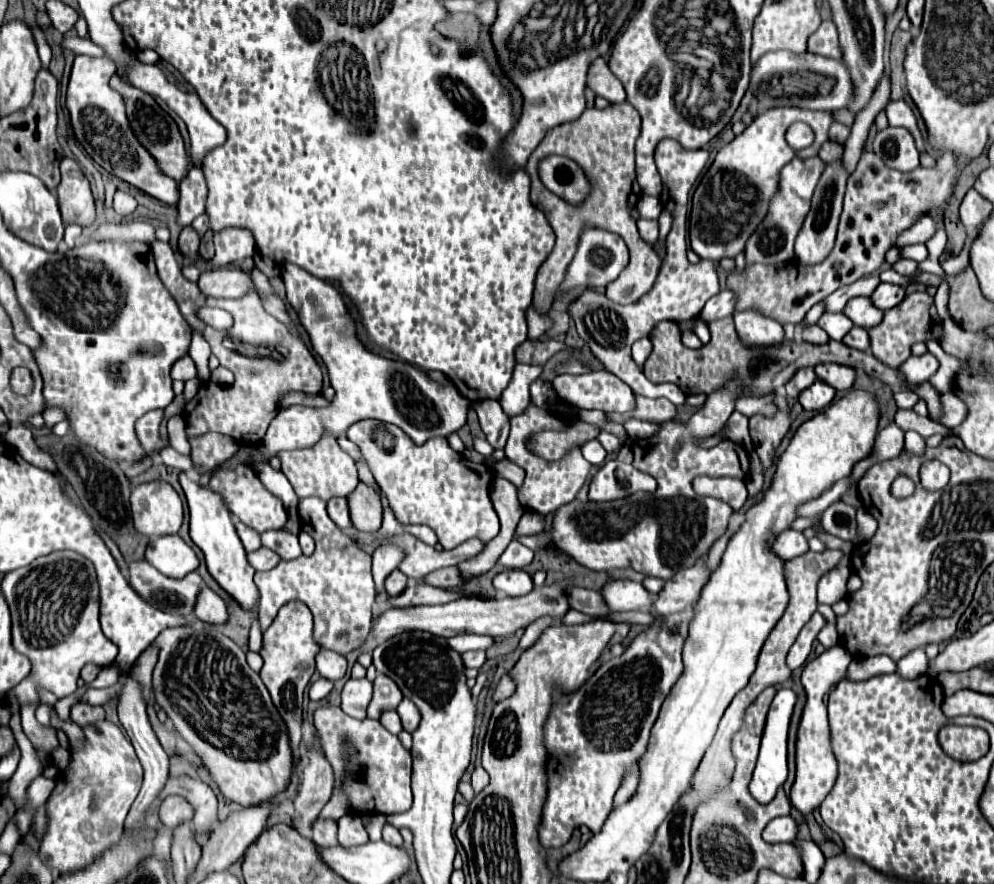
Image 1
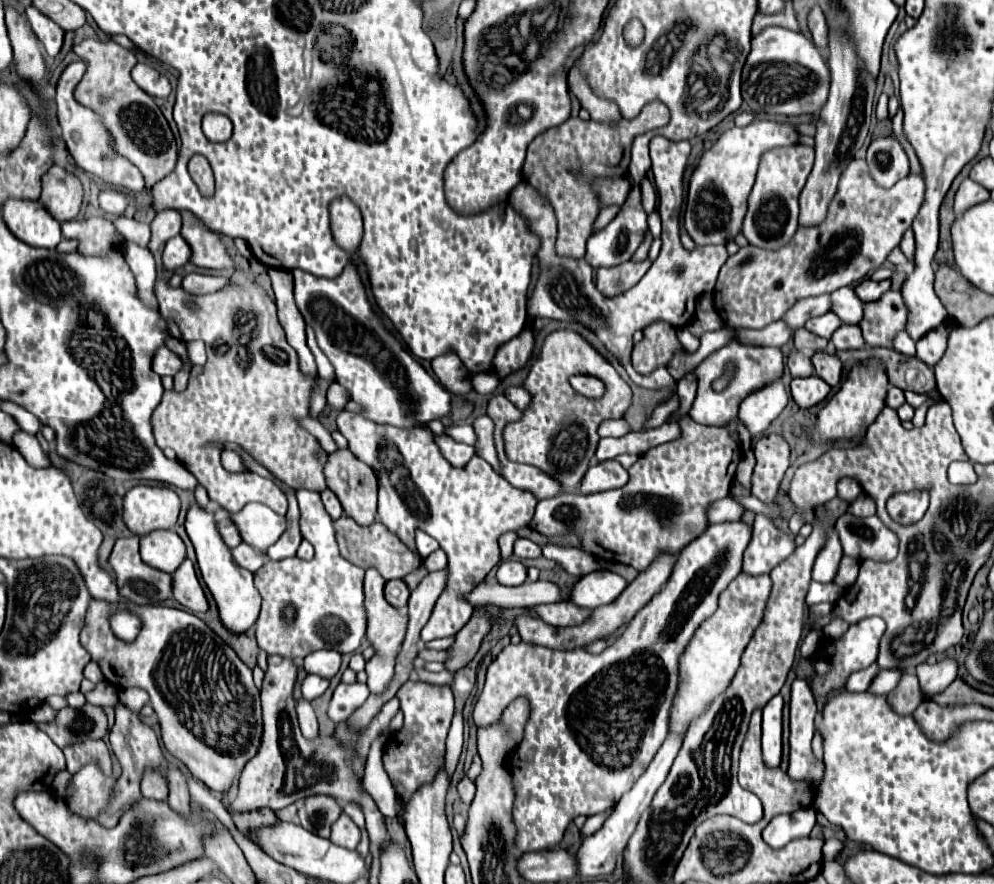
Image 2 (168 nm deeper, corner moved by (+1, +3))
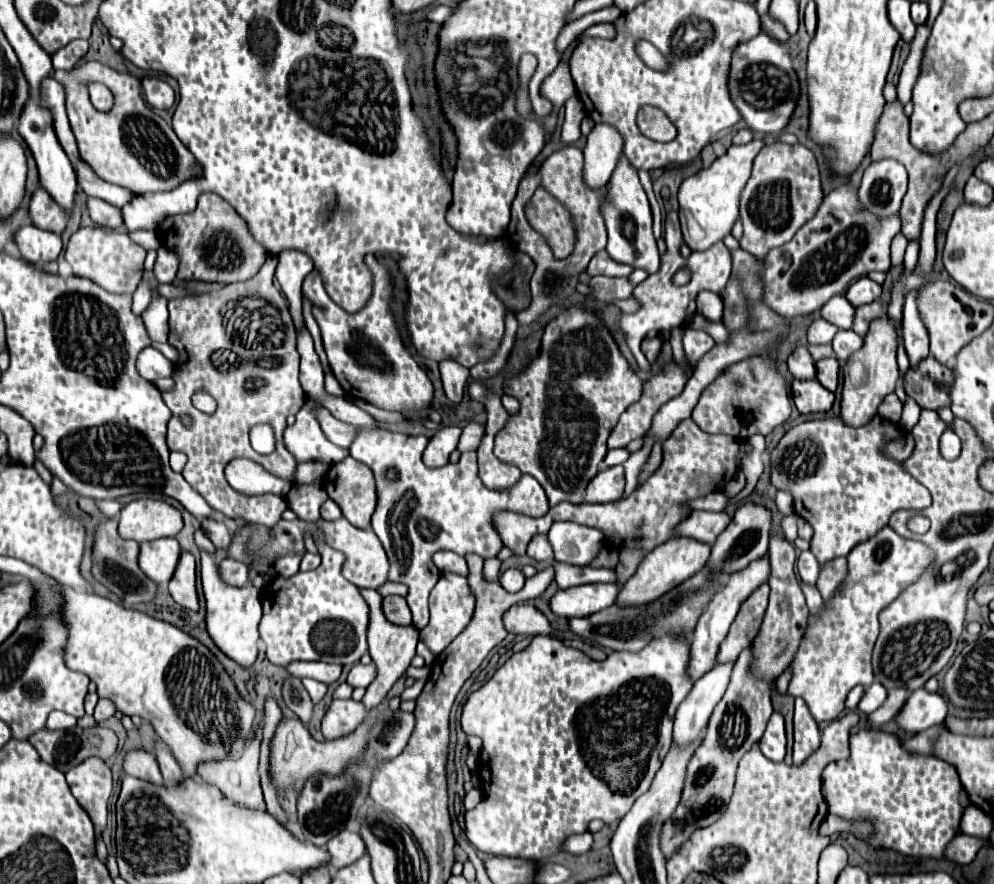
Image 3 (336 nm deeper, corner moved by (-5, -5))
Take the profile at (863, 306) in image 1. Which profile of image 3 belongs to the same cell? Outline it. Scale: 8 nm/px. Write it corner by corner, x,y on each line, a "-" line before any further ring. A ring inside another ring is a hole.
837,295
835,299
831,299
831,303
827,303
827,307
823,307
821,317
837,325
839,329
851,329
855,319
855,307
843,295

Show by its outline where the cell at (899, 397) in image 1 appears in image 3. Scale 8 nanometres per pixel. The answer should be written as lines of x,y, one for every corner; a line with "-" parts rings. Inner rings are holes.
895,393
887,395
887,399
881,403
879,407
879,415
887,421
893,421
893,423
899,423
901,419
901,411
903,411
903,403
899,401
899,397

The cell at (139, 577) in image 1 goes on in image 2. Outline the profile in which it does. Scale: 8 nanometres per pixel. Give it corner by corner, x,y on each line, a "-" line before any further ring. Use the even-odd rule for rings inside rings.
121,537
115,541
113,551
109,555
109,565
117,577
117,589
121,589
121,597
137,603
137,605
153,605
171,597
171,575
157,571
145,565
139,557
139,537

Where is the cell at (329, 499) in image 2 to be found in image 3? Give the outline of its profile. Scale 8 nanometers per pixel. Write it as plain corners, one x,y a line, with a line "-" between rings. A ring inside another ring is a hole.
327,499
323,505
321,505
321,517
325,521
335,521
335,519
341,519
341,509
339,505
333,501
333,499

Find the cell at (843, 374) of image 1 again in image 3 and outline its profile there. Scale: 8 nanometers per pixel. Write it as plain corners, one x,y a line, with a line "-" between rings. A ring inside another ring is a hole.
829,357
829,359
817,361
815,367
817,367
817,381
825,389
835,391
837,383
839,383
839,361
835,357

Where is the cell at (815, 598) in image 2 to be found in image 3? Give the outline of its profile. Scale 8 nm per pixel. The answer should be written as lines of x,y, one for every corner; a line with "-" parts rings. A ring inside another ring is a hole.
810,550
801,551
799,559
797,559
797,569
799,575
803,579
803,583
807,585
817,585
817,577
819,577
819,563
815,559
815,555

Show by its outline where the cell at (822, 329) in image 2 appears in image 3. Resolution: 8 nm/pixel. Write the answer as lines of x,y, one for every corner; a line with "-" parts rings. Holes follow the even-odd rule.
819,319
819,323
811,323
807,337
811,345
819,345
819,343
831,343
831,339
835,337
835,333
839,331
839,327
835,327
833,323

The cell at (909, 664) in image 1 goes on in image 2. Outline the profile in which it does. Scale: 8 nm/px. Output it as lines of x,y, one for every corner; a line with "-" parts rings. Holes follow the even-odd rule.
879,671
875,675
875,679
871,681
867,693
871,693
871,695
887,695
889,691
895,689
901,675
903,675
903,671

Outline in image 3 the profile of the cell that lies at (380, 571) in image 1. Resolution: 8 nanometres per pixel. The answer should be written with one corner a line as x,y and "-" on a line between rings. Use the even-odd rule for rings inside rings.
363,589
363,599
369,605
369,629
367,629
367,643
369,643
369,653
371,659
377,667
377,677
375,681
367,687
367,693
363,697
363,703
367,709
375,707
379,701
383,701
383,697
387,695
387,691
393,687
395,679
411,665
411,659
415,657
415,647
419,641
419,631
415,627
399,627
393,625
391,621
387,621
387,617
383,615
383,597
375,591
375,589

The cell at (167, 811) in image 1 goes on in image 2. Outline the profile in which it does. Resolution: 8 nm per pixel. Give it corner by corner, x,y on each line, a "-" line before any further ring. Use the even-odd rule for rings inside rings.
145,771
143,781
141,781
141,793
145,797
151,797
151,799
157,799
157,801
167,799
169,789
167,789
167,781
161,775
161,771

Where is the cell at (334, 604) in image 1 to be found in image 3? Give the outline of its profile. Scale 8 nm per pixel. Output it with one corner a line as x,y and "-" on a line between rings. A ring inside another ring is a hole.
317,529
315,545
323,563
313,571
299,571
293,577
277,577
267,591
263,591
263,619
261,619
261,639
267,645
267,659
273,665
289,665
293,661
325,661
325,663
339,663
339,665
353,665
361,659
367,651
367,623
369,623
369,607
361,595
361,589
347,581
341,573
345,563
345,555
325,543
323,531

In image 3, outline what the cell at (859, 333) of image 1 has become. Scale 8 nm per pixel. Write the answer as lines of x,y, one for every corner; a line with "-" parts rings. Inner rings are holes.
839,331
833,339
833,351
839,361
847,361
855,351
863,347
863,337
855,331

